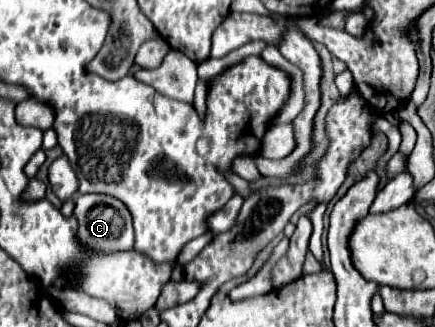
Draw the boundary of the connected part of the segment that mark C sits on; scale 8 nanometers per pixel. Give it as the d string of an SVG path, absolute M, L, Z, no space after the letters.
M80 194L76 198L74 216L78 220L76 240L94 252L124 252L130 250L134 244L134 230L130 224L130 212L126 212L126 206L120 200L114 200L112 196L98 196L98 194Z

